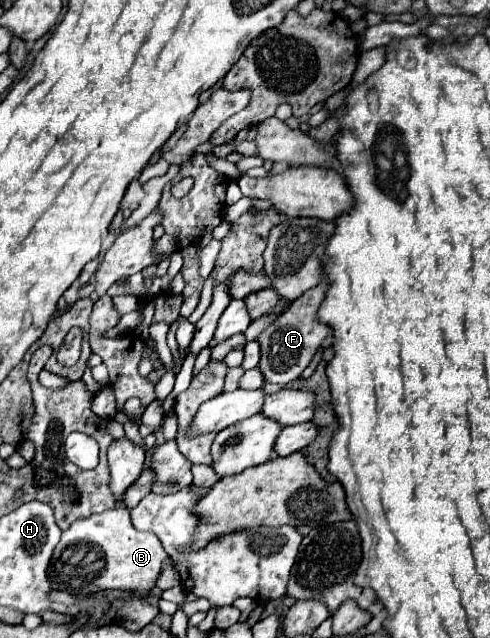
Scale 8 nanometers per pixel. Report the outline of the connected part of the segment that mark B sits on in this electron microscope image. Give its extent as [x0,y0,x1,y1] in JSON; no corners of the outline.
[48,507,168,599]

